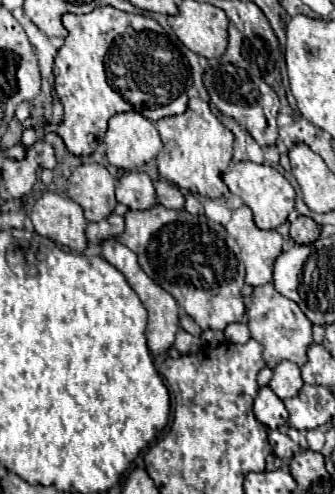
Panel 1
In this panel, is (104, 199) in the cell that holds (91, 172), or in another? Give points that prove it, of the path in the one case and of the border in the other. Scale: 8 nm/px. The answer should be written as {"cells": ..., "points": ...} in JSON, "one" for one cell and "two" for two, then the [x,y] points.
{"cells":"one","points":[[93,188]]}

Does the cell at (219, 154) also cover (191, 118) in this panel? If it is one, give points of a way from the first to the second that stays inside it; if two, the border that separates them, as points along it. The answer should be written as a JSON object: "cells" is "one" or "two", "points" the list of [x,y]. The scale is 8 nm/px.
{"cells":"one","points":[[210,153]]}

